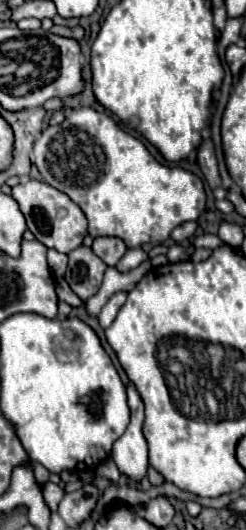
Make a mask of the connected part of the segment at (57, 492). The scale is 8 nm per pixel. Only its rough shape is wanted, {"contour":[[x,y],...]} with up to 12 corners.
{"contour":[[53,482],[43,486],[45,502],[51,512],[57,512],[63,488]]}

